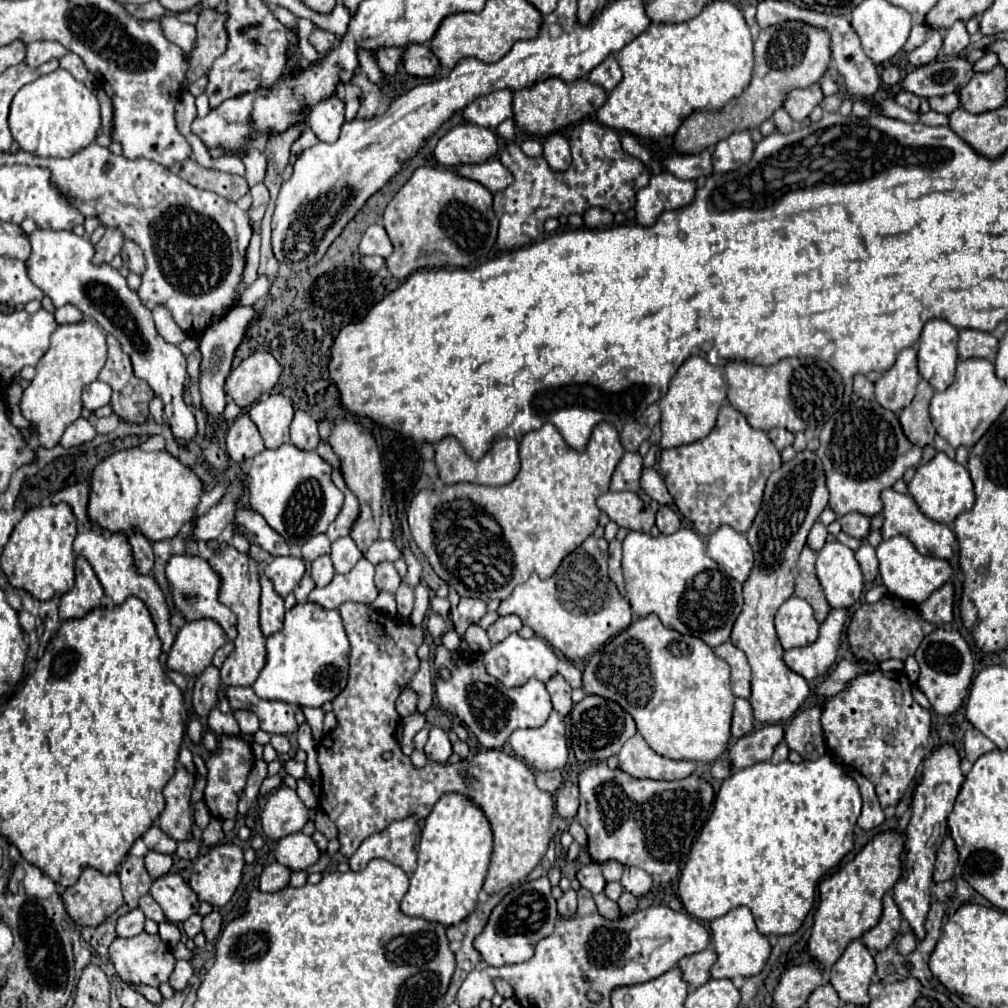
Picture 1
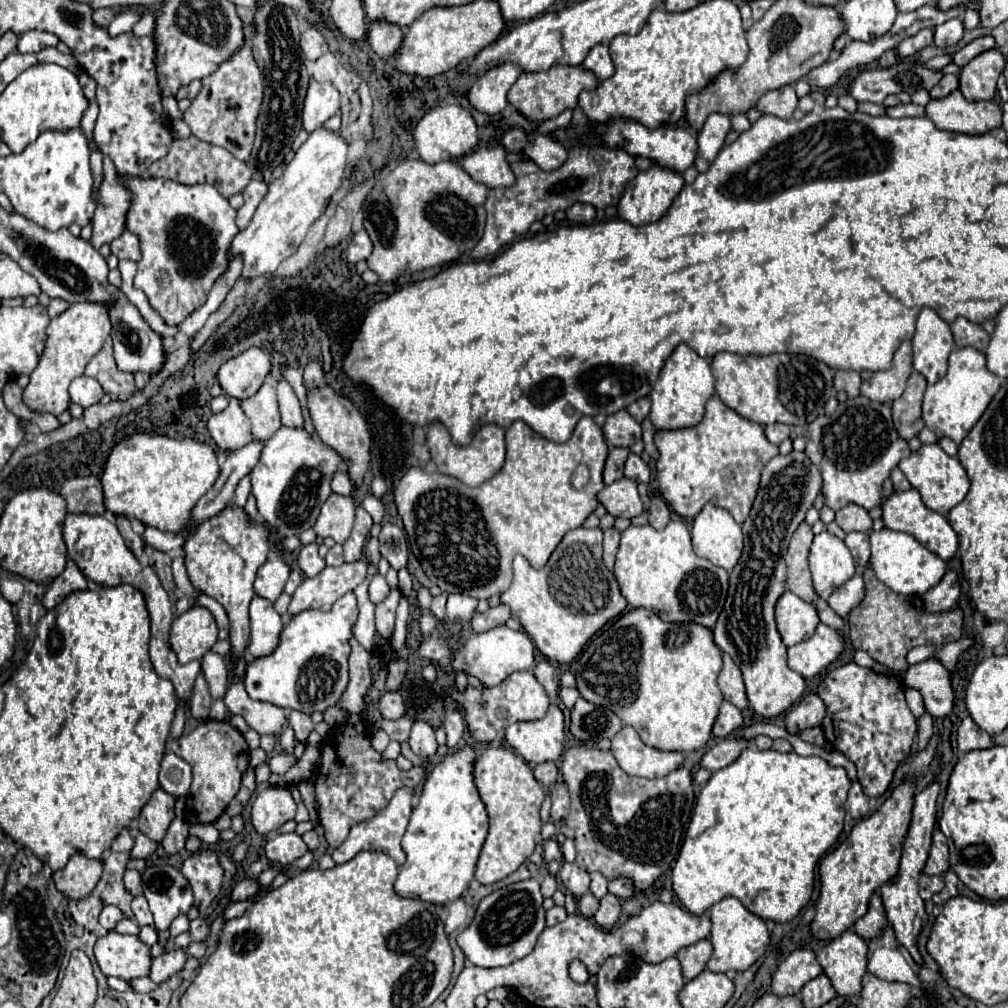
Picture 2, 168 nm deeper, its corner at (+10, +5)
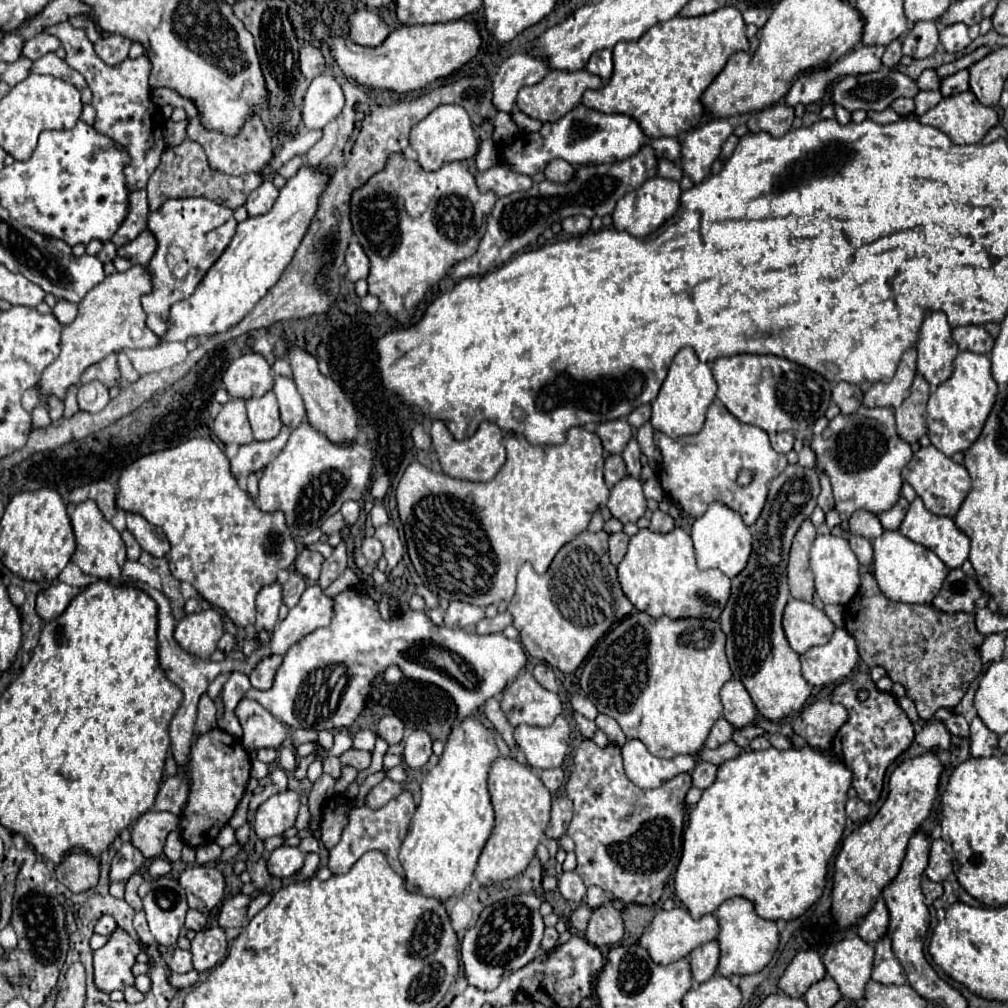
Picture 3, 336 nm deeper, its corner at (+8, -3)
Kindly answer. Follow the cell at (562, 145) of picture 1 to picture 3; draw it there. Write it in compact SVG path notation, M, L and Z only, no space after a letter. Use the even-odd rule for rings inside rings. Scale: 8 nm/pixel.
M553 159L547 167L545 167L545 177L549 181L555 181L555 183L565 183L569 181L571 177L575 175L575 167L563 159Z

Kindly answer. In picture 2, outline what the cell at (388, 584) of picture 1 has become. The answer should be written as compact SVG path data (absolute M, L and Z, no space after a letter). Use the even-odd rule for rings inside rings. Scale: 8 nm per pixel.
M369 537L369 539L367 539L363 553L365 553L365 559L367 559L369 563L375 563L375 565L379 563L381 555L379 555L379 541L377 541L377 537Z

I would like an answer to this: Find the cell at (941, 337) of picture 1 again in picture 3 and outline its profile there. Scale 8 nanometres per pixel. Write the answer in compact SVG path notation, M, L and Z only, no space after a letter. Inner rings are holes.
M933 311L921 325L917 339L917 373L935 389L953 373L953 359L959 349L951 337L951 327L943 311Z

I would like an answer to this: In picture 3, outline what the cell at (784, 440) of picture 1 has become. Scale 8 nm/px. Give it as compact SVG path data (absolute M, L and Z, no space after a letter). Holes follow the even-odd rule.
M777 433L771 437L771 445L777 453L789 453L793 449L793 435L791 433Z

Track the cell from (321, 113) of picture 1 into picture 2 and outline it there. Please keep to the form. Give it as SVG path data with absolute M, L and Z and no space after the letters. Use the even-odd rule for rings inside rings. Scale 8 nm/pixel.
M311 81L303 105L303 127L307 133L321 127L339 111L339 91L331 83Z

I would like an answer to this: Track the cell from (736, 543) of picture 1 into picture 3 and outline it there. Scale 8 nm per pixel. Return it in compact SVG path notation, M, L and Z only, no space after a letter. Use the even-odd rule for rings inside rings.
M711 503L707 513L699 519L695 519L691 527L691 539L695 543L695 555L699 569L719 569L727 577L735 577L739 571L745 569L747 559L751 555L751 531L735 513L733 509L727 509L723 503Z

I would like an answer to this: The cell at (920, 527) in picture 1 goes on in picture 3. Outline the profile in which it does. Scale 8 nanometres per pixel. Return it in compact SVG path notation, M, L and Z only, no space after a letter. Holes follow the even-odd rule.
M919 497L909 505L899 533L931 549L949 569L961 567L969 557L969 537L955 527L953 519L927 511Z

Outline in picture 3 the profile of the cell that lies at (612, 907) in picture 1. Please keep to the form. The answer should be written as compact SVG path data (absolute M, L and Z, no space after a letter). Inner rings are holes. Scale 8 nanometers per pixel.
M579 905L579 907L577 907L573 913L571 913L569 923L575 927L575 931L577 931L577 933L581 933L581 935L585 933L591 913L593 913L593 909L591 909L591 907L587 907L587 905Z

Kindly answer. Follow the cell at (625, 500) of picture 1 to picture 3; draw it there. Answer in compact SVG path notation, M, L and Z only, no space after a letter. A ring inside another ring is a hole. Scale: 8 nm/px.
M629 475L623 481L619 481L619 485L611 489L607 509L621 523L637 523L637 519L643 517L647 509L641 483Z

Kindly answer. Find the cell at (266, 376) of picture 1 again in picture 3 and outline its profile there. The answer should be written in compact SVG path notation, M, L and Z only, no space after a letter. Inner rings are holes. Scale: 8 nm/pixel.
M247 353L235 359L223 375L223 385L227 393L235 399L261 397L273 387L271 367L259 353Z

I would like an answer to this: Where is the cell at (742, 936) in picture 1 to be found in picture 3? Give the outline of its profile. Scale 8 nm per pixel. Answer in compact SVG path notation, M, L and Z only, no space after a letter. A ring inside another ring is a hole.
M733 897L733 899L727 899L725 903L721 903L721 907L715 911L715 917L719 921L717 941L719 941L719 949L721 949L721 959L719 959L717 971L723 977L759 973L771 961L771 957L775 955L775 949L779 945L777 925L773 921L761 919L755 913L753 903L743 897Z

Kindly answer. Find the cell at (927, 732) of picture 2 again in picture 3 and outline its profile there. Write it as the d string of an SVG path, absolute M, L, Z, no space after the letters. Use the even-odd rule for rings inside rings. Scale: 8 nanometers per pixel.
M869 571L861 575L861 587L857 595L845 605L845 629L855 637L857 651L865 661L865 665L885 667L889 679L901 683L907 689L907 697L915 703L917 713L923 721L929 721L933 713L941 707L955 707L963 699L969 683L983 669L981 657L975 653L975 649L983 643L985 637L975 629L973 613L949 615L933 609L931 605L909 605L891 601L881 593L873 573Z

